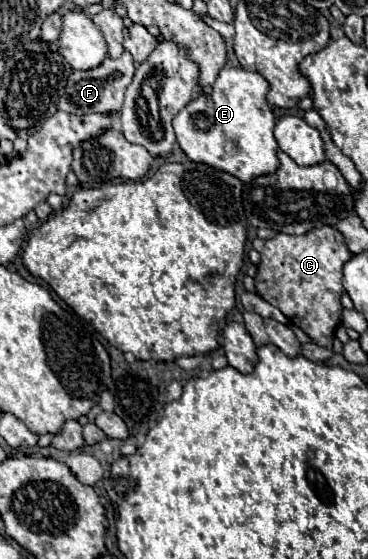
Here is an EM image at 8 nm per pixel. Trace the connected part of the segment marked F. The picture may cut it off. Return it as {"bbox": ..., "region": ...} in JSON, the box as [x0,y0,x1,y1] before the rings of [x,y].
{"bbox":[58,52,134,116],"region":[[[124,52],[120,58],[112,60],[106,58],[100,66],[84,72],[72,72],[68,76],[68,84],[64,90],[64,96],[58,102],[58,110],[84,116],[84,114],[106,114],[106,116],[116,116],[120,112],[124,92],[130,86],[134,78],[134,60],[130,52]]]}

